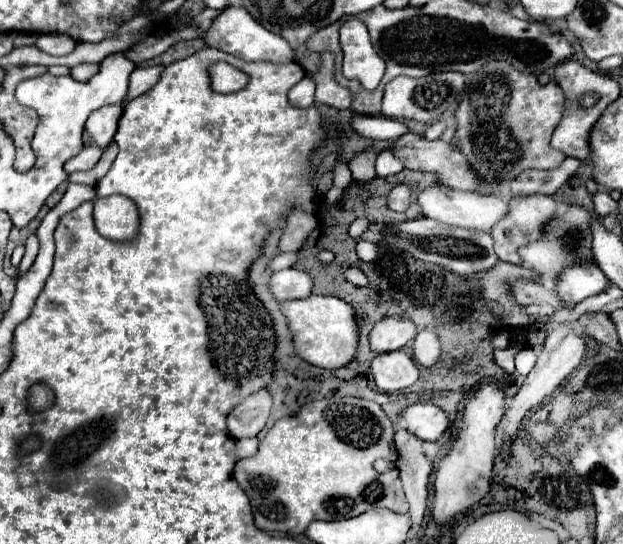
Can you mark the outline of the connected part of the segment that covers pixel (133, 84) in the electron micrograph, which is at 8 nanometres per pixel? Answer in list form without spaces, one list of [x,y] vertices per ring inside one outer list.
[[[158,65],[153,67],[141,68],[136,67],[129,78],[128,96],[122,100],[122,106],[126,106],[130,100],[134,100],[136,96],[144,94],[146,90],[152,88],[154,82],[158,82],[164,66]]]

